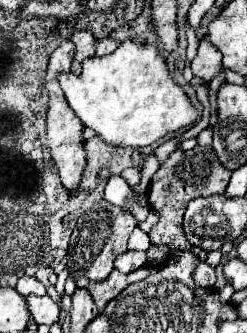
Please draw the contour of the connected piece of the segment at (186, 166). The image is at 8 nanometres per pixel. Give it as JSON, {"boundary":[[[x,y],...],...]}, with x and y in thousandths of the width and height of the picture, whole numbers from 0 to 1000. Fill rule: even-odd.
{"boundary":[[[789,441],[789,465],[765,477],[765,453],[717,447],[700,453],[668,489],[652,489],[644,514],[611,532],[603,568],[595,568],[595,604],[603,622],[644,640],[644,664],[611,682],[603,712],[619,736],[676,736],[692,754],[773,754],[781,736],[757,724],[741,694],[741,640],[773,598],[789,592],[854,592],[879,580],[911,580],[927,556],[935,514],[903,508],[879,483],[879,465],[854,441]]]}

